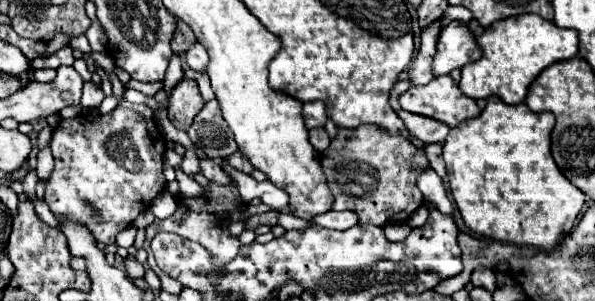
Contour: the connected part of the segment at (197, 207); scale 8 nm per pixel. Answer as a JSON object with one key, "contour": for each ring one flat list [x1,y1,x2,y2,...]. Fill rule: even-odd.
{"contour":[[233,182,233,186,217,186,217,184,209,184,203,192,203,196,199,198,179,198,179,206,175,210,175,214,171,214,165,220,155,220,151,226,147,226,147,234,145,234,145,242,143,248,149,252,149,244,153,240,155,234,159,232,175,232,175,234,191,240,199,242,201,246,205,246,213,258,213,266,217,266,217,270,223,270,227,262,231,262,237,256,239,250,239,240,229,236,227,228,231,222,235,222,239,216,245,214,245,204,239,198,237,186],[233,248,233,250,231,250]]}

